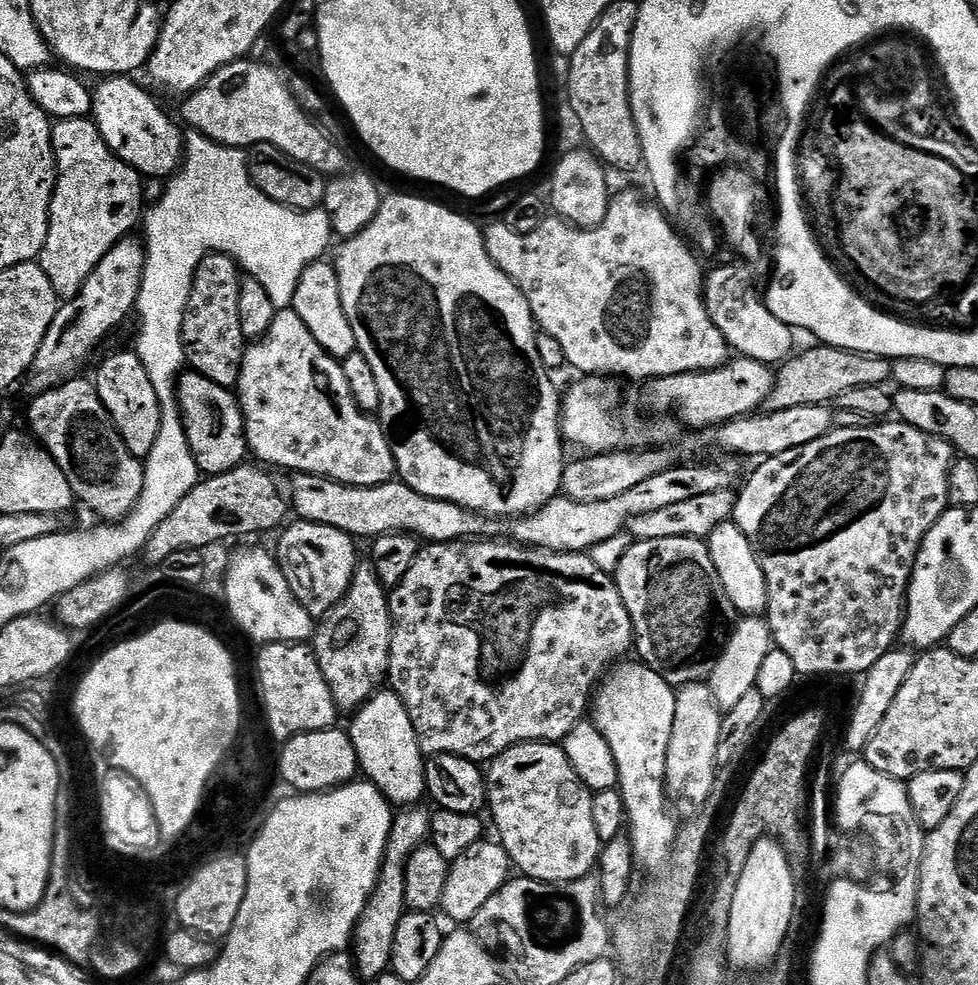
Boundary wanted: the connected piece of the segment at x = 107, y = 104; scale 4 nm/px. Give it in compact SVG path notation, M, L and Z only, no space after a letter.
M109 76L107 78L101 79L99 81L100 85L95 85L93 94L92 94L92 115L91 119L96 122L96 129L102 134L102 138L106 142L106 146L110 149L116 157L119 158L122 162L126 162L132 168L136 169L137 172L140 173L141 177L149 178L148 176L164 176L163 178L171 177L172 173L179 169L183 158L184 158L184 136L182 135L182 131L180 132L181 125L171 120L170 117L167 116L166 113L163 112L162 109L156 105L156 100L151 96L150 93L147 92L144 88L139 88L138 85L135 84L135 79L129 78L128 76Z

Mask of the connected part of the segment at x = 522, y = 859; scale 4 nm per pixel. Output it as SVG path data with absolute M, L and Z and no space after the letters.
M529 742L527 744L516 744L513 748L508 748L495 760L491 761L486 768L486 808L492 811L492 820L496 823L495 835L498 842L506 850L506 854L512 860L512 867L521 877L538 882L550 882L551 884L561 884L562 882L574 882L575 880L585 880L597 871L600 862L600 850L602 842L598 838L598 830L594 827L594 817L592 812L591 790L574 774L574 766L570 766L570 758L566 758L563 747L556 742Z

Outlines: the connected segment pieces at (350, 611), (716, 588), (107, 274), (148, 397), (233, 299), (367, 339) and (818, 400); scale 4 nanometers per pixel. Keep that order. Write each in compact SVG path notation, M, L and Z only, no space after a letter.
M361 563L344 596L325 616L319 617L310 641L322 678L326 678L326 686L330 686L330 694L341 713L355 713L373 694L381 691L388 678L391 641L388 592L378 582L371 563Z
M693 536L637 540L622 555L614 579L618 594L632 619L635 655L640 655L637 657L667 684L683 686L707 681L738 620L736 607L730 598L726 598L722 578L718 578L718 570L714 570L707 543Z
M132 239L119 240L106 254L106 258L102 258L102 262L98 262L98 266L90 274L90 278L86 278L79 294L74 299L59 305L57 316L51 322L37 352L34 371L31 373L31 376L33 375L32 384L36 390L47 390L61 383L62 378L71 373L68 371L78 367L80 360L86 359L96 346L127 318L128 312L130 316L135 309L136 299L140 293L140 279L144 273L144 245L139 239Z
M135 351L116 352L101 362L100 369L94 375L94 383L98 398L108 411L126 450L140 461L147 461L160 429L160 399L154 390L154 382L150 382L150 374L146 374L146 366L142 366Z
M210 252L202 258L192 276L190 298L182 322L182 346L187 367L193 372L218 382L218 386L235 389L246 341L238 310L242 269L226 252Z
M385 195L381 199L378 214L374 214L374 222L370 222L366 230L347 237L341 244L344 245L341 246L340 253L334 257L334 263L338 274L338 286L342 290L342 310L346 310L346 318L350 318L350 326L354 326L356 351L363 354L366 362L370 362L374 378L378 378L378 419L390 442L399 479L418 490L418 494L426 494L426 498L454 502L484 516L497 518L527 516L529 512L545 508L549 502L561 495L560 483L566 463L566 441L560 435L562 396L559 391L556 393L556 384L548 377L551 376L549 369L544 368L542 358L538 358L538 325L532 318L530 306L522 290L518 290L516 283L490 258L484 245L481 225L467 220L462 213L455 212L444 204L423 200L420 196Z
M815 347L805 352L797 351L775 369L776 384L764 399L763 411L794 410L794 406L815 404L828 406L839 401L846 390L858 390L858 386L884 386L892 379L891 359L851 352L845 348Z

